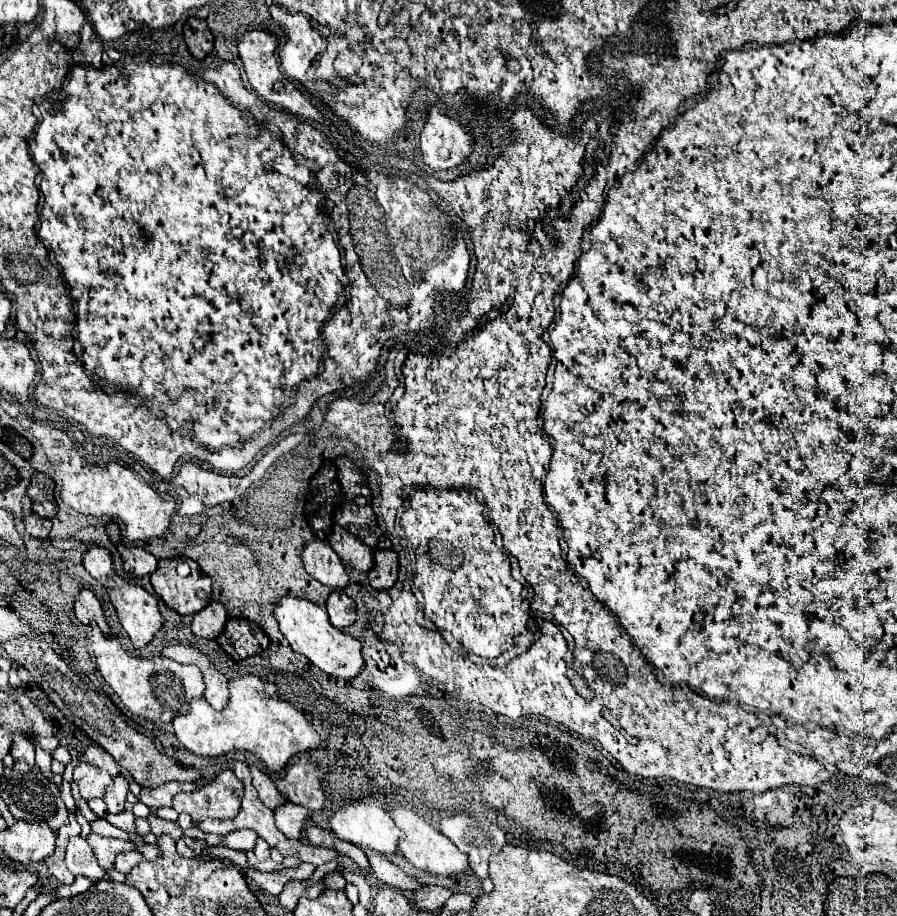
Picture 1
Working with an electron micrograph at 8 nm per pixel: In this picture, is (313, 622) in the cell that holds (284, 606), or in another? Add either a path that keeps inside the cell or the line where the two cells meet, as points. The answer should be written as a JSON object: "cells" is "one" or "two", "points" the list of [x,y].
{"cells":"one","points":[[299,618]]}

